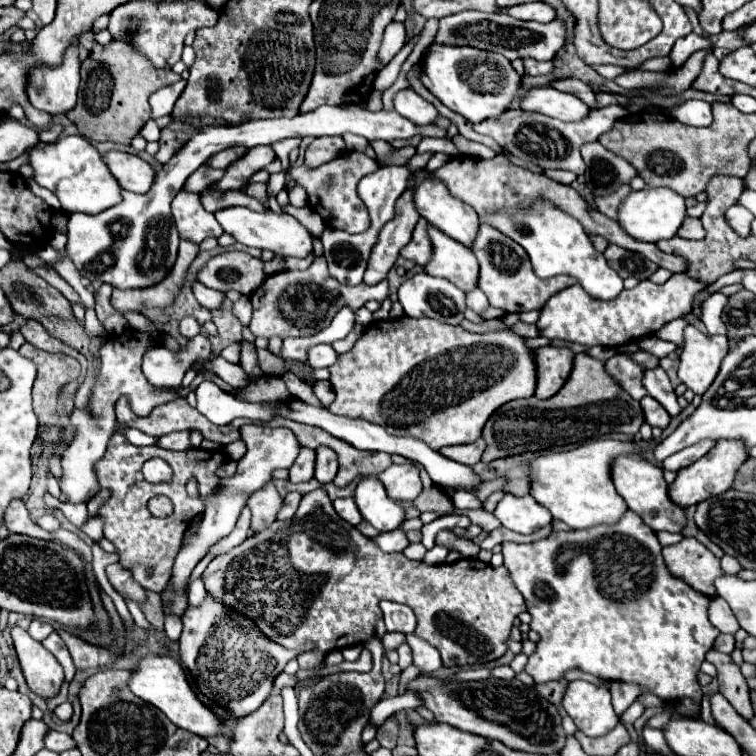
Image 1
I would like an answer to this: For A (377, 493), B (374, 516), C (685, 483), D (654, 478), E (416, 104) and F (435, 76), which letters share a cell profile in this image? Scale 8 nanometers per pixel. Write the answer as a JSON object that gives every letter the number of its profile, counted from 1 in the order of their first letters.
{"A":1,"B":1,"C":2,"D":3,"E":4,"F":5}

